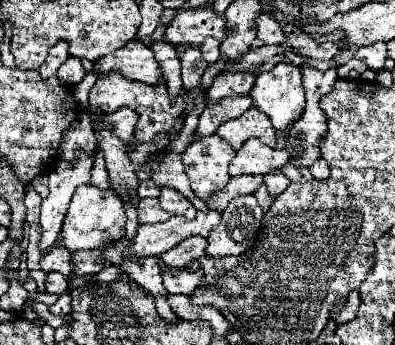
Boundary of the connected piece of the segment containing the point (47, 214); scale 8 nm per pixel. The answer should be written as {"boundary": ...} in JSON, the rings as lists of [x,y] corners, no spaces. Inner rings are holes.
{"boundary":[[[77,153],[75,163],[59,161],[55,165],[55,175],[49,175],[49,197],[41,203],[41,241],[39,251],[47,253],[61,231],[63,217],[67,213],[67,205],[79,185],[89,183],[93,167],[93,155]]]}

